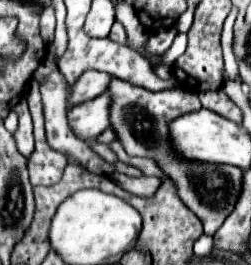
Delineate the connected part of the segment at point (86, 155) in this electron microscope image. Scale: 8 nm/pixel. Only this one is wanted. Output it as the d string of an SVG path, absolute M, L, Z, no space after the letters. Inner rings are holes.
M59 71L51 73L51 75L41 83L41 95L43 95L43 107L45 107L45 131L47 131L47 143L49 143L55 151L63 153L65 157L75 159L81 167L85 167L85 169L91 171L91 173L111 175L113 171L121 171L121 173L127 173L127 175L141 175L141 171L135 169L135 167L131 167L131 165L125 165L125 163L111 165L111 163L107 163L107 161L101 159L97 153L93 153L93 151L87 147L85 141L81 141L81 139L77 139L77 137L73 135L73 131L71 131L71 127L69 127L69 123L67 123L67 109L65 109L65 81L63 81L63 77L61 77Z

